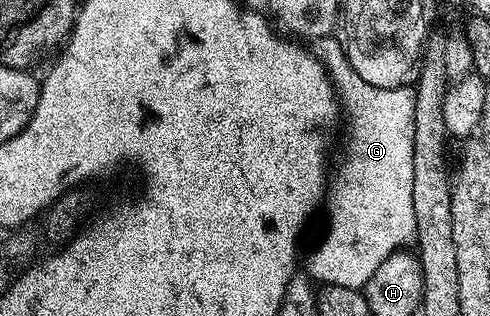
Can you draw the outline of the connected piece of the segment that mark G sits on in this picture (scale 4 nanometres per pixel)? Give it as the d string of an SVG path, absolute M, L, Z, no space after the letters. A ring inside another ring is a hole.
M334 35L318 37L314 44L315 57L327 69L327 75L331 77L331 84L339 97L341 112L345 120L347 116L347 153L344 154L343 161L339 164L339 169L336 172L334 169L333 179L330 181L329 191L325 197L325 212L326 208L328 212L327 233L324 234L323 241L312 250L311 257L307 260L308 270L306 269L306 271L308 273L324 272L330 283L359 290L362 289L365 282L369 282L369 278L373 278L373 273L377 271L377 266L381 266L381 262L385 262L385 258L389 258L394 252L406 249L415 239L415 219L413 218L413 110L415 109L415 94L407 86L401 88L369 86L369 82L365 82L365 78L361 78L361 74L357 74L357 70L353 70L353 66L349 66L349 62L343 53L343 48Z

